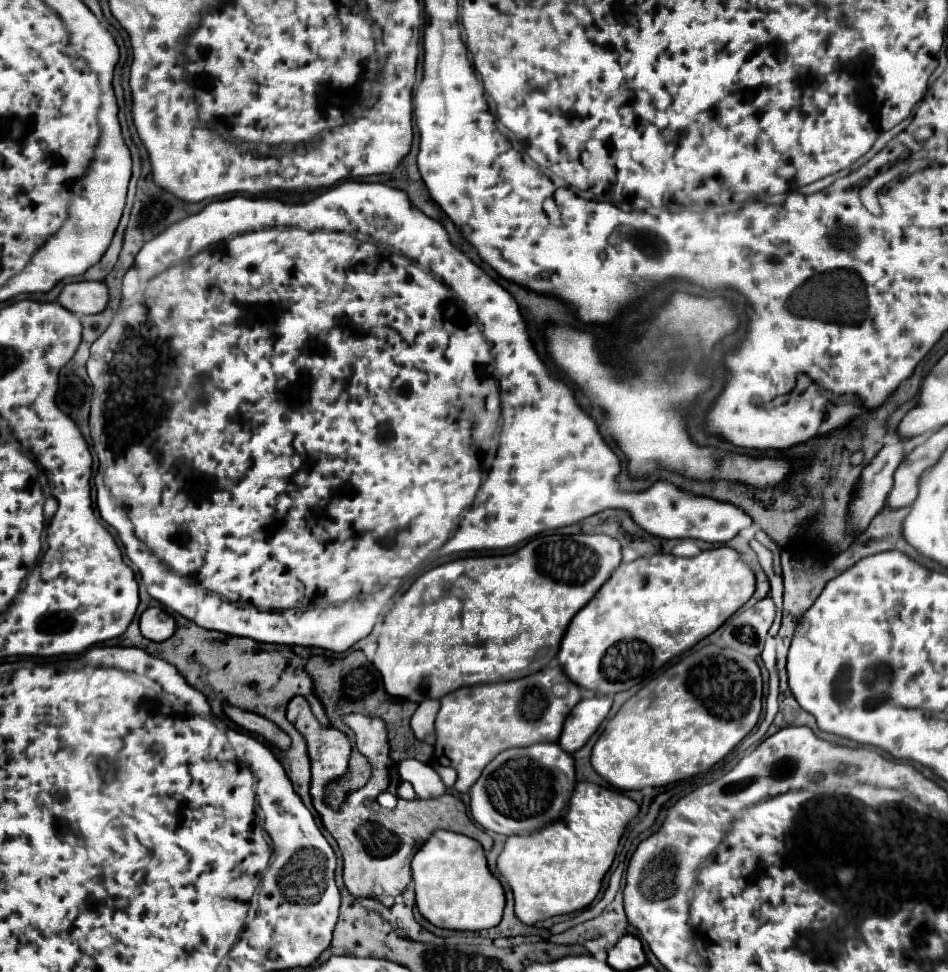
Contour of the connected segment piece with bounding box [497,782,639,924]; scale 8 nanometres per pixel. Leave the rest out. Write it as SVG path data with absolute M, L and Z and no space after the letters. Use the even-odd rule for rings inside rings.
M579 782L573 790L571 800L581 800L581 812L569 808L563 820L557 820L527 836L509 836L503 852L497 858L497 868L507 878L515 896L515 914L525 924L535 924L551 916L569 914L591 904L601 888L603 876L615 860L617 846L627 824L639 814L639 804L627 798L625 794L589 782Z

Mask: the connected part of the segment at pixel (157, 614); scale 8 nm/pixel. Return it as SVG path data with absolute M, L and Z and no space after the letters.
M147 608L141 614L141 634L149 640L163 642L173 636L175 632L175 620L171 614L167 614L161 608Z

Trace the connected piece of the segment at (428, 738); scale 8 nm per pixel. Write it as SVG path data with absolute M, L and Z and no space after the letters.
M423 700L411 718L411 728L415 736L423 742L435 744L435 716L439 712L439 700Z

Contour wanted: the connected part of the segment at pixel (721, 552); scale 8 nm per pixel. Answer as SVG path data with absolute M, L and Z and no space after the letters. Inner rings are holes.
M727 546L695 558L655 554L621 564L597 596L571 620L557 660L581 688L617 694L645 684L675 656L713 634L755 592L755 574Z

